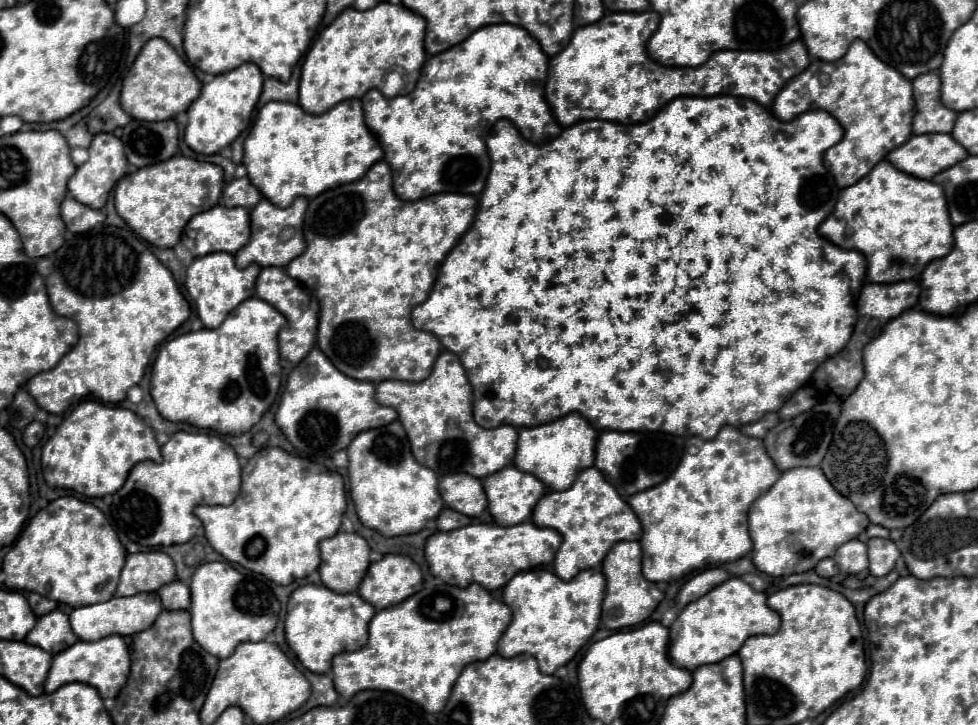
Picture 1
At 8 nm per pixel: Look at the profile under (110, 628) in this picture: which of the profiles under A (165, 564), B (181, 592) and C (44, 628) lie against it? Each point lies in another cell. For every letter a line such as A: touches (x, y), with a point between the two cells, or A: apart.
A: touches (135, 594)
B: touches (160, 599)
C: touches (71, 628)

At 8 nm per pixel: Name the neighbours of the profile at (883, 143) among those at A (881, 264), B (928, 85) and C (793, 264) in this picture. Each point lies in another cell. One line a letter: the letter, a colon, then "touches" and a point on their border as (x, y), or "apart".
A: touches (864, 175)
B: touches (913, 108)
C: touches (830, 147)

